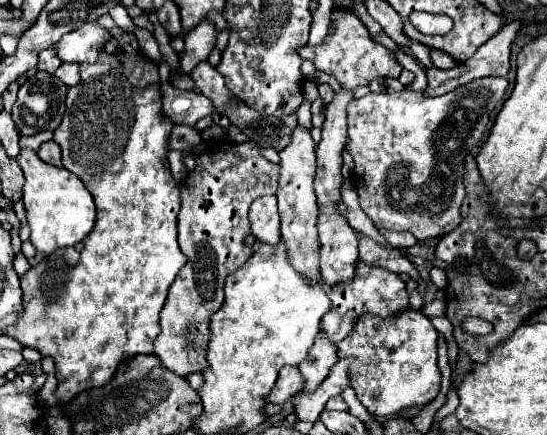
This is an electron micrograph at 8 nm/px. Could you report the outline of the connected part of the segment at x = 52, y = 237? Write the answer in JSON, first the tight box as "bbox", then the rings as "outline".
{"bbox":[16,149,96,257],"outline":[[[22,149],[16,161],[20,163],[26,177],[22,197],[30,227],[30,241],[36,247],[36,251],[48,257],[58,249],[82,243],[92,231],[96,221],[96,205],[84,183],[62,167],[46,165],[32,149]]]}

